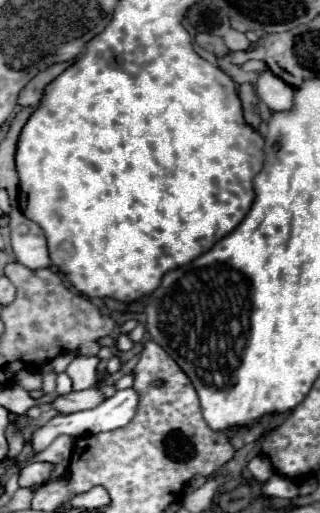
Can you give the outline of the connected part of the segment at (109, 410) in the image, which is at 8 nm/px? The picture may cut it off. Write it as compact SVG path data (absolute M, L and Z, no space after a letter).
M127 388L127 390L115 392L115 396L103 400L97 408L83 410L83 412L73 412L73 414L67 414L67 416L55 416L55 418L51 418L45 426L37 428L31 434L29 444L31 444L33 452L41 452L41 450L45 450L61 434L69 434L73 438L79 438L83 434L99 434L103 430L115 430L115 428L125 426L135 416L135 410L137 410L137 392L133 388Z

